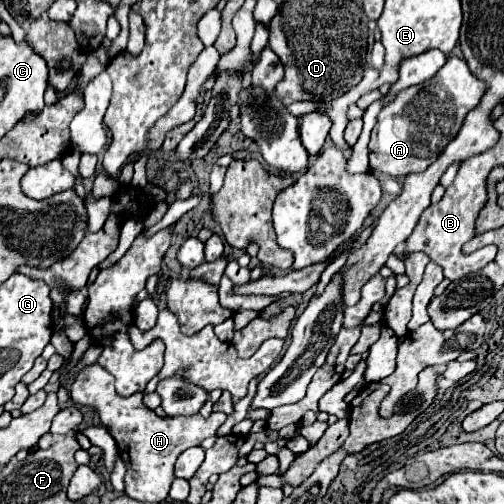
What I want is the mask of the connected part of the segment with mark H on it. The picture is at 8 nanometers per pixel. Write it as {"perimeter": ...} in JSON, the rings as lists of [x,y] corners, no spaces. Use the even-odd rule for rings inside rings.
{"perimeter":[[[98,362],[84,366],[72,388],[70,398],[76,404],[90,404],[98,410],[102,424],[108,428],[112,438],[118,444],[120,456],[126,462],[126,496],[134,500],[148,500],[148,502],[164,502],[170,492],[170,484],[174,482],[174,462],[182,454],[180,446],[200,446],[200,442],[208,436],[214,436],[216,430],[224,424],[224,412],[212,412],[210,418],[200,414],[196,416],[178,416],[178,418],[160,418],[152,410],[144,408],[142,392],[136,392],[128,398],[120,396],[114,390],[114,376],[110,376]]]}

